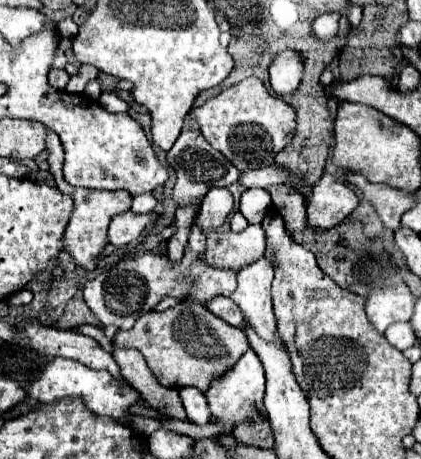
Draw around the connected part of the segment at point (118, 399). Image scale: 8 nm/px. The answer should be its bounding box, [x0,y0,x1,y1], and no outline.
[27,357,139,409]

